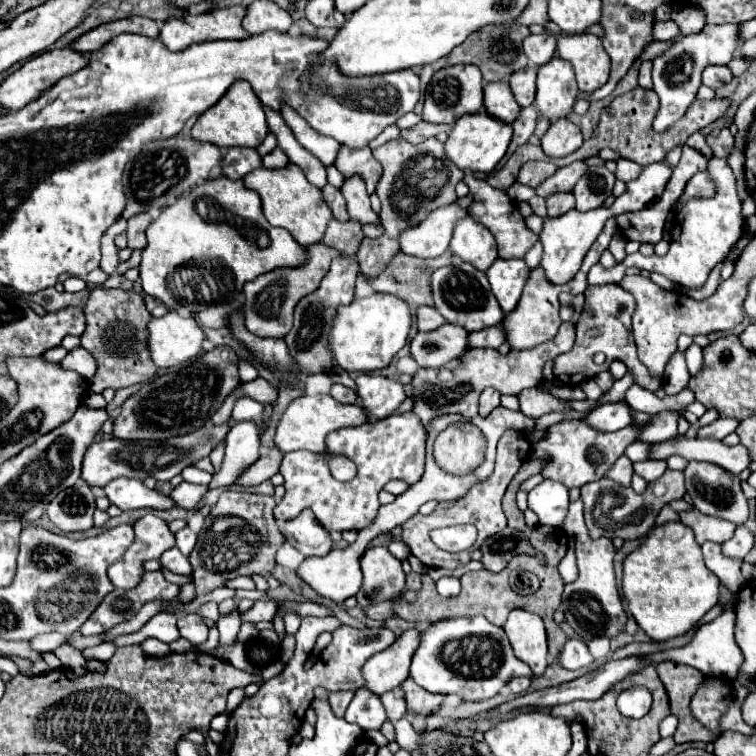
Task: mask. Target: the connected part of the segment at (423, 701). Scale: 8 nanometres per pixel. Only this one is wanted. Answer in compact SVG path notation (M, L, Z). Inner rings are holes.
M407 677L401 687L405 689L405 699L407 699L409 711L413 711L417 715L413 719L413 727L417 729L417 733L423 733L425 731L425 719L433 713L435 707L441 705L443 695L435 695L435 693L429 693L427 689L417 687L417 683L411 677Z

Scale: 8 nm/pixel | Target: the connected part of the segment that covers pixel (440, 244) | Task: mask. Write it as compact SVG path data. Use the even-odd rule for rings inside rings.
M459 203L431 211L421 225L411 227L401 235L401 251L417 257L441 255L449 247L457 221L467 215L469 209L463 209Z

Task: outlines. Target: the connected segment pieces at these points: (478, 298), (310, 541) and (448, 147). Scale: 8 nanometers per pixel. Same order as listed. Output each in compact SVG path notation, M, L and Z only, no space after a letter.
M461 263L459 267L447 265L447 267L437 269L431 275L431 285L433 285L433 297L435 297L437 311L449 323L463 325L463 329L467 329L467 331L477 331L477 329L499 325L505 317L505 313L501 311L497 299L491 293L487 275L477 271L475 267L471 267L467 263Z
M303 509L299 517L285 521L281 525L281 531L285 539L295 549L299 549L305 557L311 557L311 555L323 557L333 549L333 539L329 531L321 527L321 523L313 517L311 509Z
M479 111L473 115L461 117L455 123L453 131L449 133L449 137L445 141L445 155L449 157L449 161L453 161L465 173L491 173L495 169L495 165L507 153L511 135L513 135L511 125L493 119L485 111Z

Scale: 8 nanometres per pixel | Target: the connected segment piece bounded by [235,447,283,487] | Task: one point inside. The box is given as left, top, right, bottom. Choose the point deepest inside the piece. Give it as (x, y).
(267, 465)

